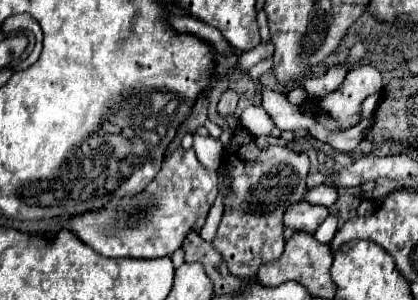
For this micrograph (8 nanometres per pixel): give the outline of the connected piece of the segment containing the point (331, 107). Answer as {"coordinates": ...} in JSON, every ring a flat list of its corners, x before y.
{"coordinates":[[355,65,335,91,317,99,317,105,311,101,311,111,331,115,341,129,347,129,359,123,361,103,379,89,381,73,373,65]]}

